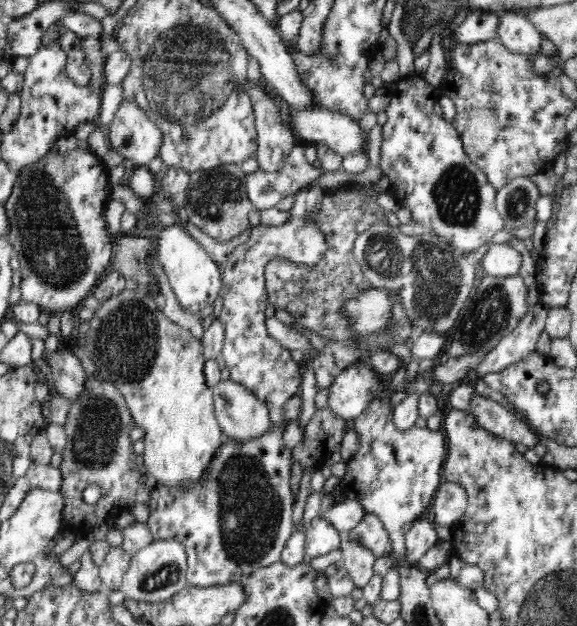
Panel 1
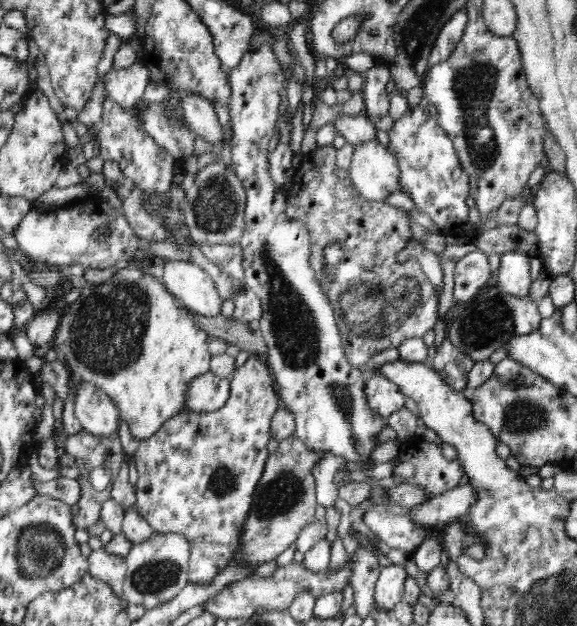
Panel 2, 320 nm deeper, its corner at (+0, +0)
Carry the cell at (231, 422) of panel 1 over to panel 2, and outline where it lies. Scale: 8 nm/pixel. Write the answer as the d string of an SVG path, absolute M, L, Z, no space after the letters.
M206 372L190 382L189 411L210 413L220 410L230 398L230 378L222 379L214 372Z

